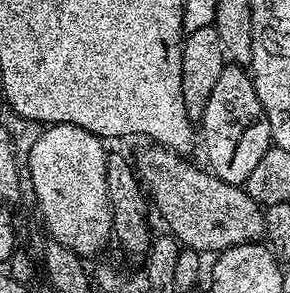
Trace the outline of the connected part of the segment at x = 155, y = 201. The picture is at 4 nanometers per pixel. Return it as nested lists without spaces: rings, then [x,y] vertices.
[[[147,144],[134,159],[133,165],[143,184],[150,205],[159,209],[168,231],[188,250],[222,252],[242,246],[244,242],[258,243],[263,234],[264,207],[247,195],[243,186],[234,186],[208,173],[202,165],[194,166],[186,157],[163,146]]]

